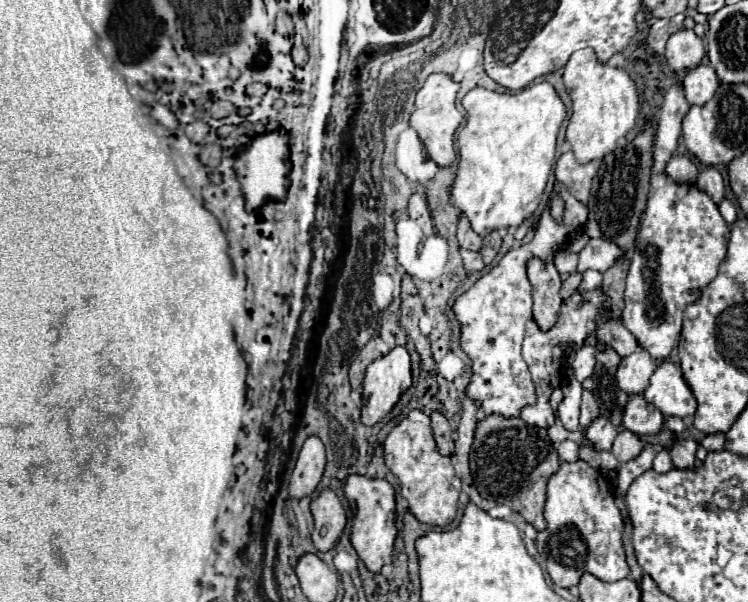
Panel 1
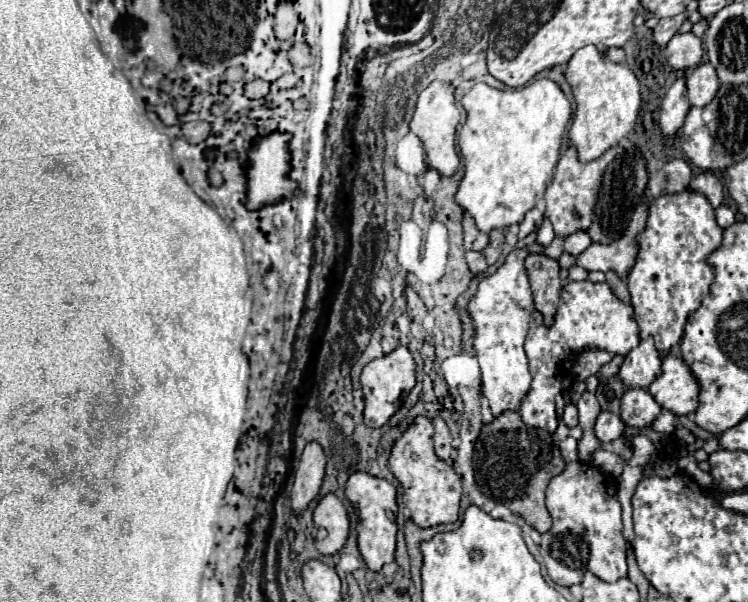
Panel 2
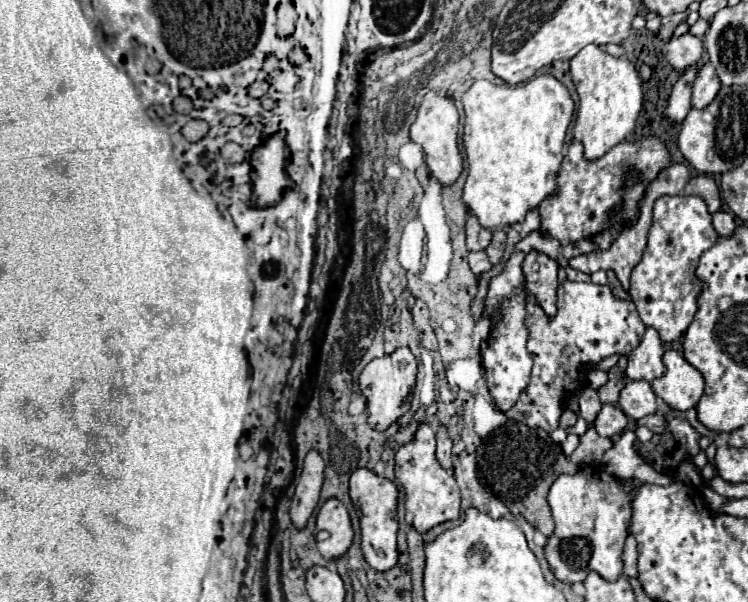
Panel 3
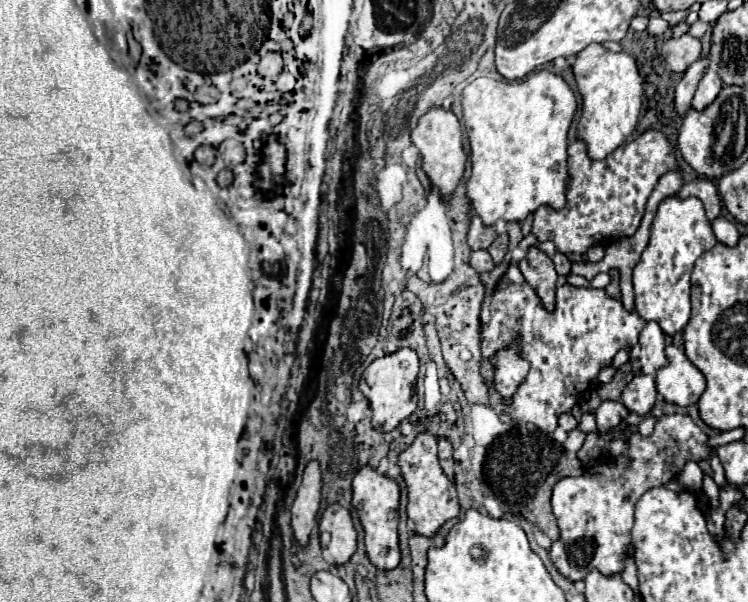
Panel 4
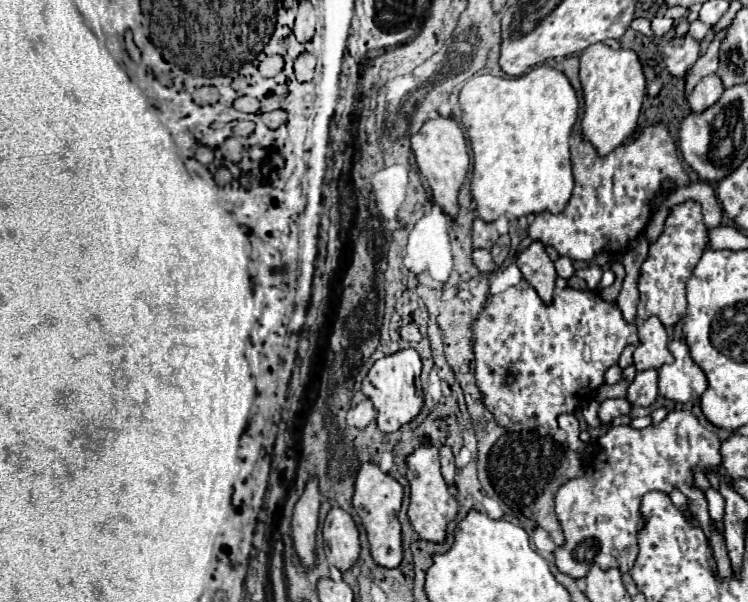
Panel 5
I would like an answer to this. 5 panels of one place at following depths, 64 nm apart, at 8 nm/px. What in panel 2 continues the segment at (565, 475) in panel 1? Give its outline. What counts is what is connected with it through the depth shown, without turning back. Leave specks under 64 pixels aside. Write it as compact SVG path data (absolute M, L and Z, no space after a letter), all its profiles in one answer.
M566 464L566 470L548 484L546 508L552 516L552 528L542 534L540 556L556 584L580 584L588 570L604 582L616 582L628 576L622 508L610 478L594 474L594 466L590 464Z

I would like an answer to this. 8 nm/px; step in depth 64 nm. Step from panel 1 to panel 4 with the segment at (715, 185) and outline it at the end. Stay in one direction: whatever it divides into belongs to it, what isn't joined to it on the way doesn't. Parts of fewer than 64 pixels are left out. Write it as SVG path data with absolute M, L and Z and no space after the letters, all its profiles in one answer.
M696 178L692 182L686 182L682 186L682 190L678 192L678 198L688 198L688 196L696 196L696 198L700 198L704 202L708 220L714 220L714 218L720 216L720 210L722 210L720 194L718 194L716 186L708 178Z

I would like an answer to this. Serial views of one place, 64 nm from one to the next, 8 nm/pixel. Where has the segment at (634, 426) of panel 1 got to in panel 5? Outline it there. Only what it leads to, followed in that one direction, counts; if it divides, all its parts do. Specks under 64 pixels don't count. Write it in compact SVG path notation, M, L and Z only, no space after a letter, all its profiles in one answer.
M644 370L638 372L632 384L628 386L626 400L632 406L642 406L648 408L658 396L658 372L656 370Z

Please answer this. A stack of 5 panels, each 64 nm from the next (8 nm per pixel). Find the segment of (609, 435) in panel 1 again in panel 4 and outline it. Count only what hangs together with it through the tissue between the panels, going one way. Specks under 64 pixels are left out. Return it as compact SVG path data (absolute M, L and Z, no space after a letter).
M602 402L598 412L596 412L598 432L608 434L608 432L616 430L628 418L628 414L630 412L624 408L622 402Z

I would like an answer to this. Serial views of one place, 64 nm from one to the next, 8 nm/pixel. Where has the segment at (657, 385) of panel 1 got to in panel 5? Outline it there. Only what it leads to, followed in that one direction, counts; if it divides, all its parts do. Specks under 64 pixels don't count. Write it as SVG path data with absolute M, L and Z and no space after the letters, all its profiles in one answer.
M672 340L668 350L674 356L672 364L666 364L658 370L658 388L660 394L674 402L694 402L708 388L704 372L690 358L688 346L684 340Z

